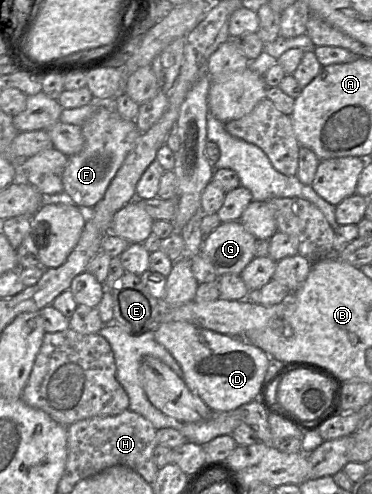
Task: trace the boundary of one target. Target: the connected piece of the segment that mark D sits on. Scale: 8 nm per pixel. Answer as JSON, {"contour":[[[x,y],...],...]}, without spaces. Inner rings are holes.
{"contour":[[[183,321],[159,324],[154,330],[154,336],[181,366],[187,387],[213,412],[235,410],[245,403],[258,399],[259,387],[265,379],[270,359],[261,348],[241,338]]]}

